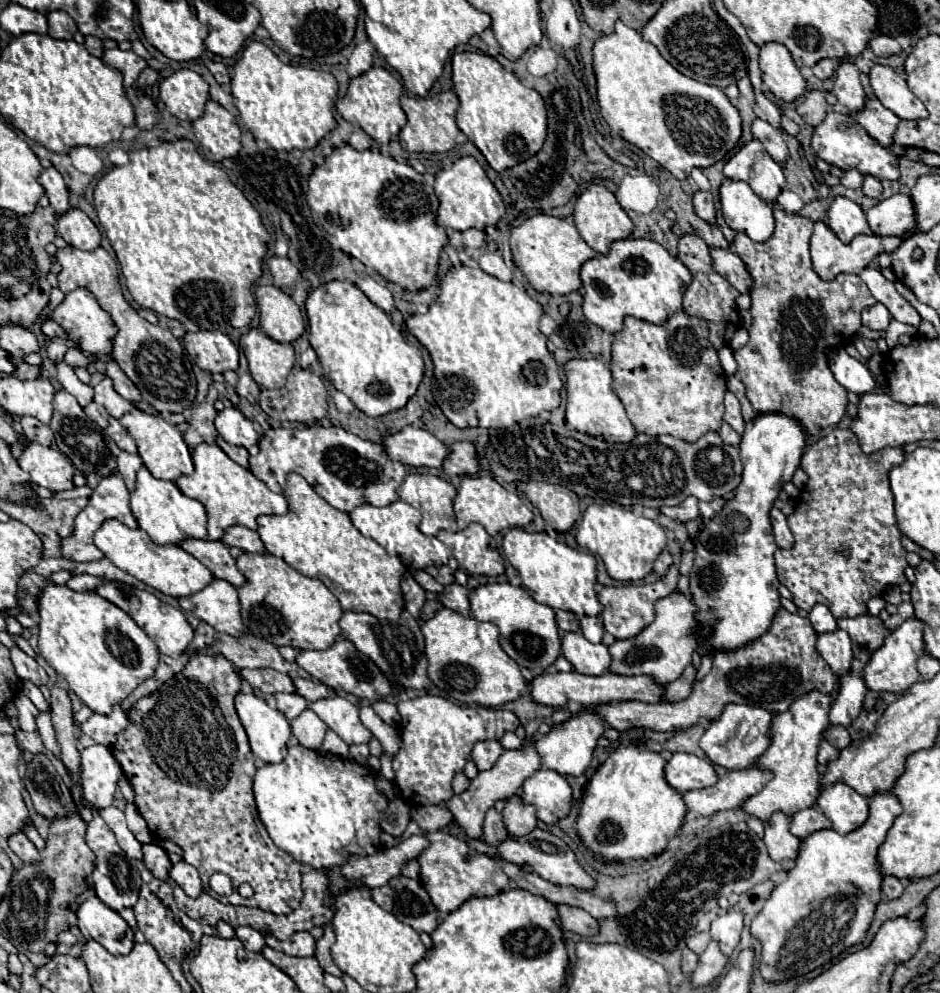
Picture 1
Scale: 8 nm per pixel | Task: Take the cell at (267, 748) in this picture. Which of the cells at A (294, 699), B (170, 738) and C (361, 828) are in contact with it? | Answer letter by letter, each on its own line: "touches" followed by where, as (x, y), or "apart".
A: touches (282, 713)
B: touches (242, 724)
C: touches (285, 753)

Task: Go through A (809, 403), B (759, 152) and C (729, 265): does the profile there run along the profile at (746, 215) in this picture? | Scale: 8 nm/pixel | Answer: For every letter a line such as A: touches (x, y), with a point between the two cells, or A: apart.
A: touches (768, 238)
B: touches (750, 189)
C: apart

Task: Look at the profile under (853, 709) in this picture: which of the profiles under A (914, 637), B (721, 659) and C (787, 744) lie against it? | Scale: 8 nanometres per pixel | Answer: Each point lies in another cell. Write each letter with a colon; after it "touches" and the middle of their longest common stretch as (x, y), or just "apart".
A: touches (863, 680)
B: touches (837, 685)
C: touches (830, 708)

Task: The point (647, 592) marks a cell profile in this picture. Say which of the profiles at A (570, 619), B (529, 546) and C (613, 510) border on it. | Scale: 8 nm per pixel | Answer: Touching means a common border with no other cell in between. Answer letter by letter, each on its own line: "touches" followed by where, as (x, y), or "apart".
A: apart
B: touches (598, 600)
C: touches (631, 582)

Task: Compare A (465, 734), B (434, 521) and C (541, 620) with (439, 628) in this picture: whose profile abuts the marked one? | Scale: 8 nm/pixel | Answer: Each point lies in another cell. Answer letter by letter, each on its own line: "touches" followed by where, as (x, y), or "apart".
A: touches (468, 704)
B: apart
C: touches (498, 639)

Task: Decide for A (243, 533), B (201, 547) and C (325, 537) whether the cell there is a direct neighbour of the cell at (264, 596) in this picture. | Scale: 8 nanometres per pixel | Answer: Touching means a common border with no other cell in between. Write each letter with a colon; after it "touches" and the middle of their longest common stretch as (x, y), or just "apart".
A: touches (254, 552)
B: touches (240, 573)
C: touches (308, 577)

